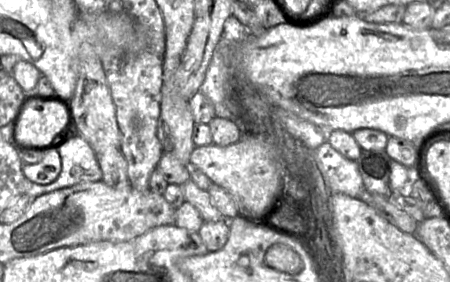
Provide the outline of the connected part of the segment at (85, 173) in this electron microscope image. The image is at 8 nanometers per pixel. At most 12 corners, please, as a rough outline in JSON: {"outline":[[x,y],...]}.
{"outline":[[81,136],[57,151],[58,177],[47,185],[24,177],[23,196],[36,198],[102,180],[99,162]]}

